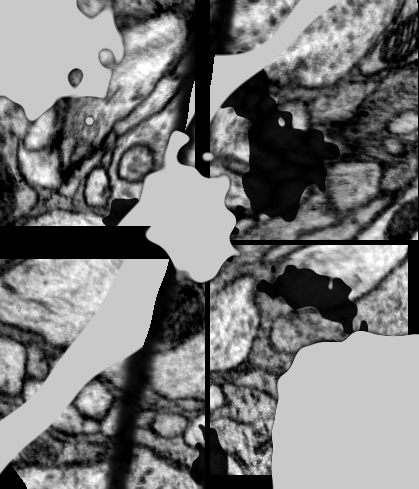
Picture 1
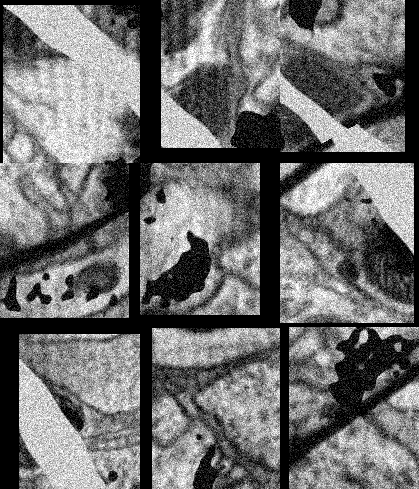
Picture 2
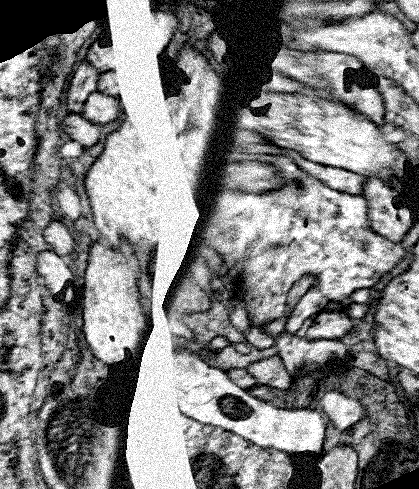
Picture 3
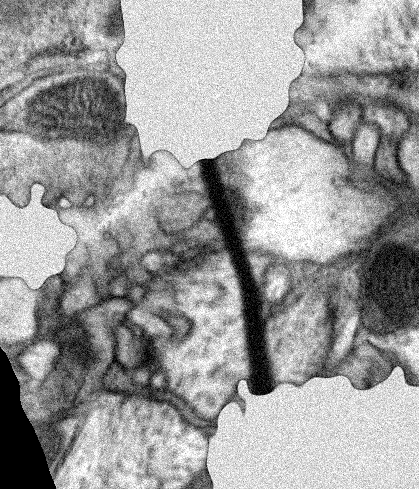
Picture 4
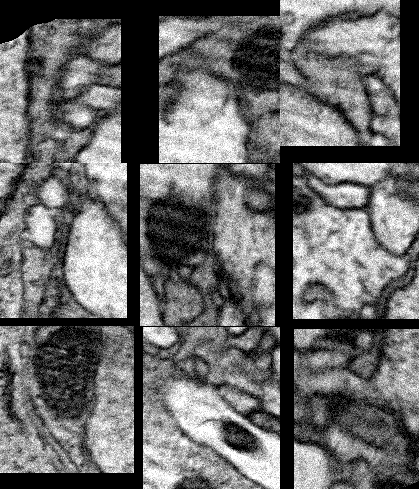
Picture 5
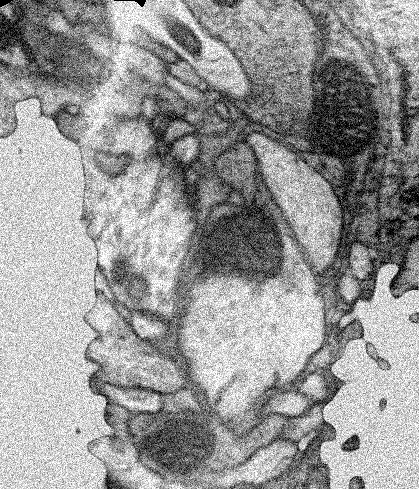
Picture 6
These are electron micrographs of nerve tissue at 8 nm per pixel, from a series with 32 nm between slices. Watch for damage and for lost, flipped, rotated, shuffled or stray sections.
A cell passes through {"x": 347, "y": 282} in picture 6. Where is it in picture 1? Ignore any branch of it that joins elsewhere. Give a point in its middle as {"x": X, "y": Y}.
{"x": 170, "y": 425}

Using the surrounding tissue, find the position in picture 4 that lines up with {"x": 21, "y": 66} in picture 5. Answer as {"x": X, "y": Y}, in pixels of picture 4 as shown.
{"x": 400, "y": 67}

